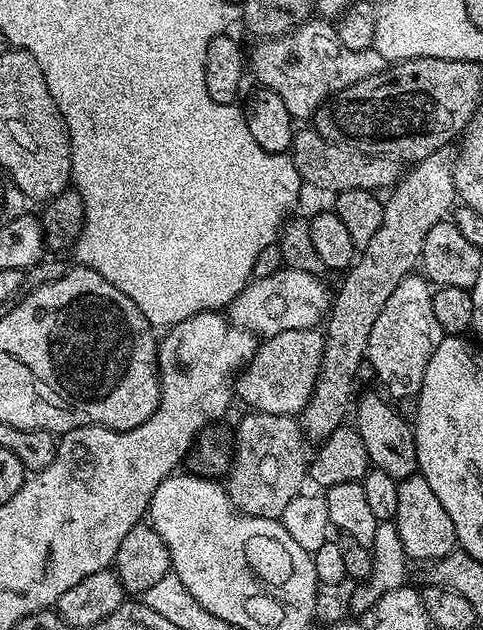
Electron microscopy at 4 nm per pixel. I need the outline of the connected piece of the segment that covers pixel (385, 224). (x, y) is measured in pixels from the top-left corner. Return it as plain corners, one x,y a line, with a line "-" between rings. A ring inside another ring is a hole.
443,147
439,149
437,152
430,153
429,156
425,157
419,163
416,163
407,173
407,171
402,175
402,178
392,187
392,190
388,193
386,200
384,201
384,208
382,214
382,222
381,227
378,228
377,233
373,236
372,240
369,240
369,244
365,246
358,255
356,262
352,265
351,269
344,275
344,282
338,292
334,295
332,301
332,308
329,312
325,327
327,326
327,330
325,329
324,335
324,348
322,354
322,362
321,368
318,372
317,384
314,385
313,396
310,397
309,404
305,404
305,408
303,409
303,413
298,415
297,421
299,423
299,427
303,430
303,437
313,441
313,442
320,442
327,439
332,432
336,430
337,427
341,426
345,421
345,414
350,411
350,408
353,404
353,398
351,402
351,396
353,394
353,390
355,388
355,380
357,378
357,374
359,372
359,368
364,365
367,353
367,346
369,340
369,334
373,330
373,324
376,323
377,316
381,314
381,309
385,306
389,297
392,296
393,291
397,286
400,284
401,280
405,277
408,277
414,270
412,270
415,266
420,263
422,259
424,244
425,244
425,237
426,233
429,232
429,229
433,228
433,226
439,222
441,222
451,211
454,207
454,204
457,200
457,195
455,193
455,183
454,183
454,166
455,166
455,159
457,157
456,151
452,147

